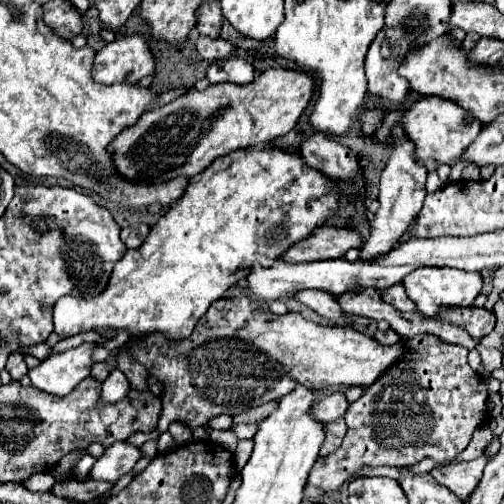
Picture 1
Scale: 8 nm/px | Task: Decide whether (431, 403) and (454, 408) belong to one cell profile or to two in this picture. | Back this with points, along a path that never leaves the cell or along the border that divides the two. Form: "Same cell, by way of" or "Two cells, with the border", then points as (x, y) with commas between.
Same cell, by way of (450, 410)

